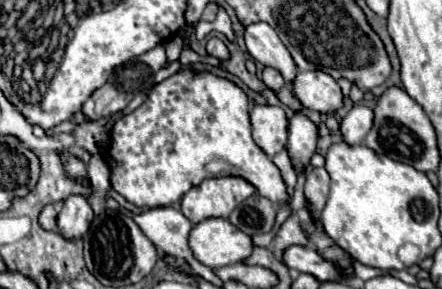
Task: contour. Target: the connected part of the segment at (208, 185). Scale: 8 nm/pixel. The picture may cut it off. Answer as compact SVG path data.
M236 176L208 178L182 198L182 214L192 224L204 218L228 218L228 214L254 192L256 188L252 184Z

